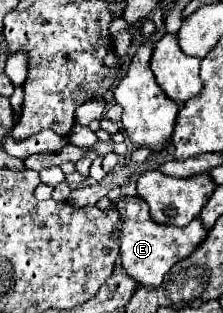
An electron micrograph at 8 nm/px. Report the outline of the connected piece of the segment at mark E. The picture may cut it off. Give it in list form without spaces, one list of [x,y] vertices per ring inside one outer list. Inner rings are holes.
[[[139,196],[119,198],[115,208],[123,216],[121,262],[123,262],[125,272],[131,278],[135,278],[141,286],[161,286],[163,276],[171,270],[171,266],[185,260],[187,256],[191,256],[191,252],[199,246],[199,240],[203,240],[203,236],[207,236],[207,230],[203,228],[201,220],[193,220],[191,224],[187,224],[183,228],[155,224],[149,216],[147,202],[141,200]]]

